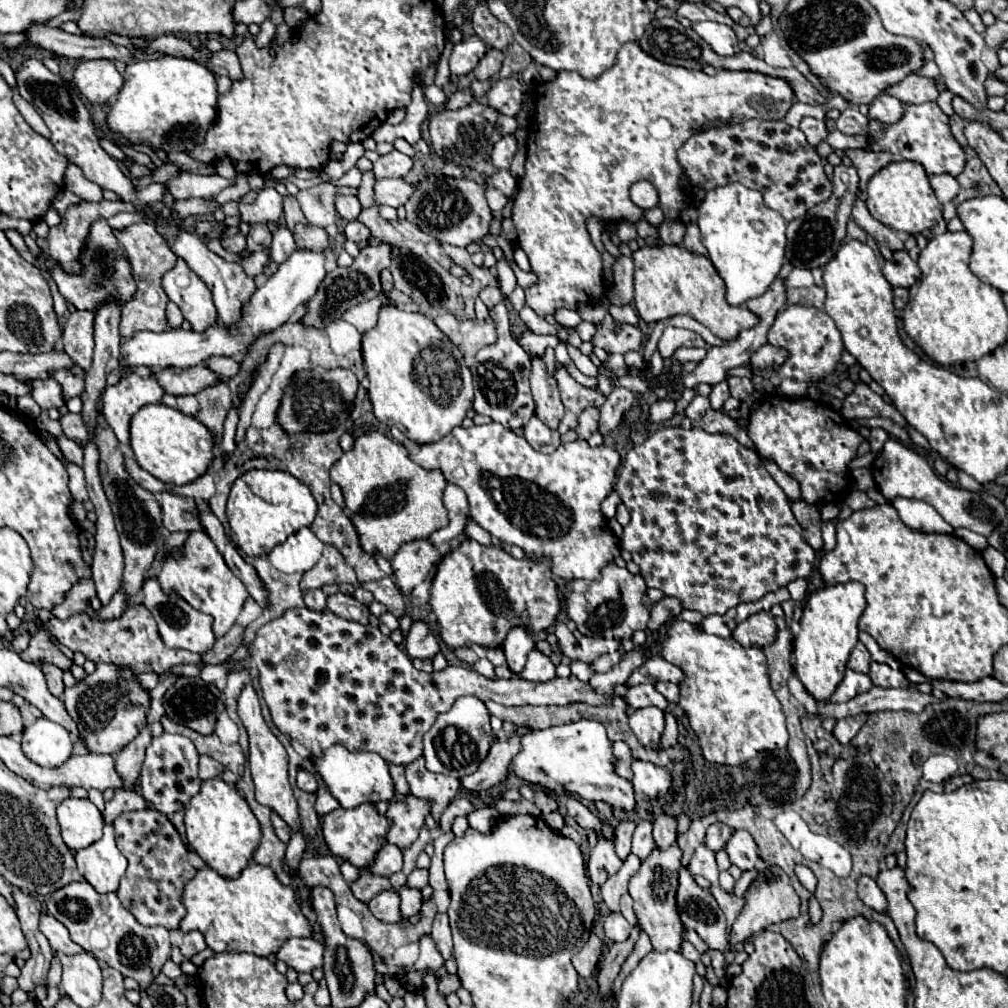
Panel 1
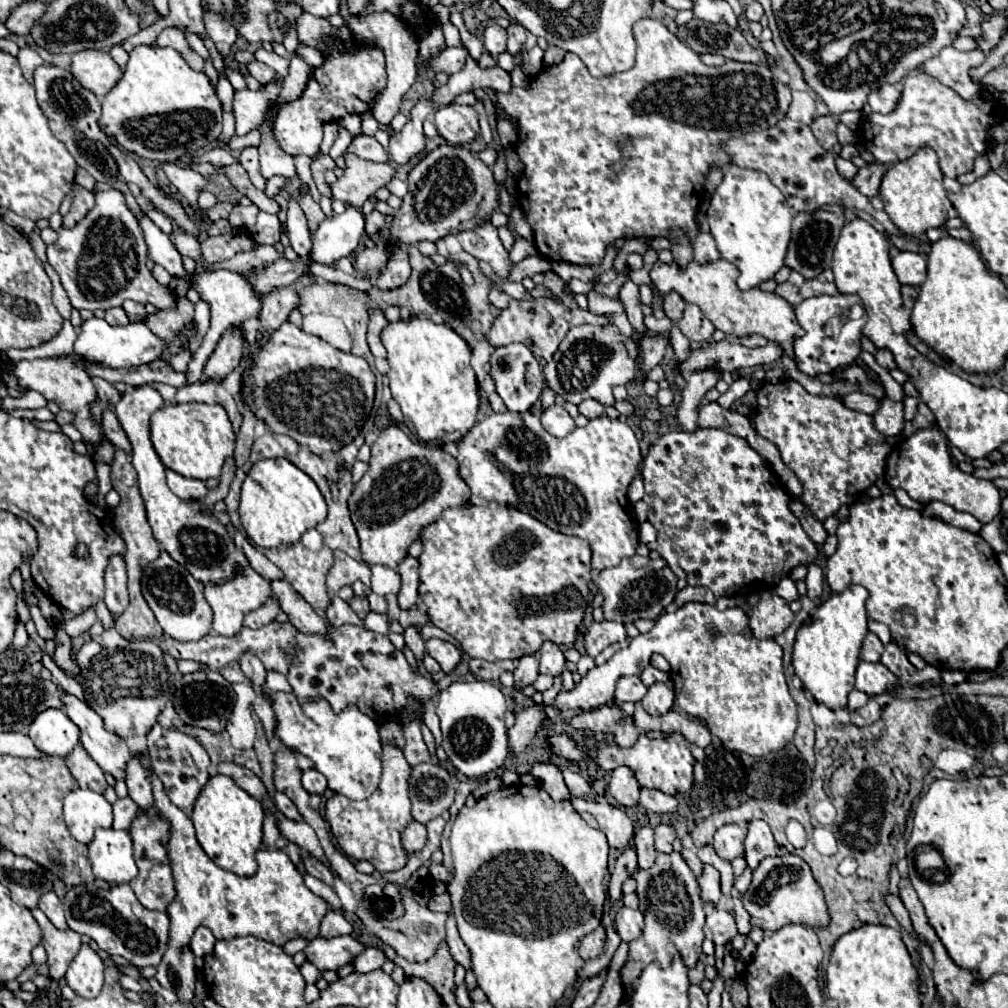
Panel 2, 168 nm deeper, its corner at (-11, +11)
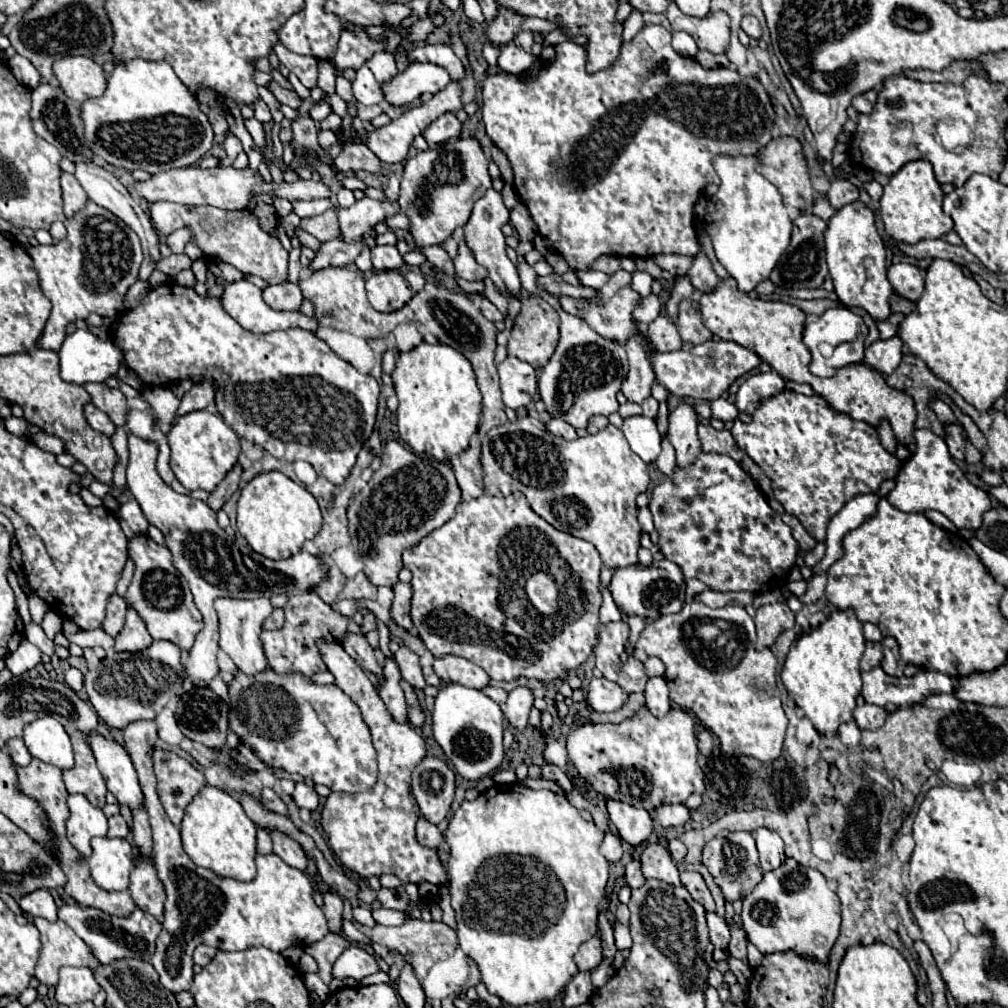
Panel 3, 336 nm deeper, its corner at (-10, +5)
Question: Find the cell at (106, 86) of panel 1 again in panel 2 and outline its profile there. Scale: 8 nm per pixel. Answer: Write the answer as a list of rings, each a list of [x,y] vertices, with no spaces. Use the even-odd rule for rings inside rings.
[[[82,50],[72,54],[70,72],[98,98],[108,94],[122,76],[122,68],[110,58],[106,50]]]

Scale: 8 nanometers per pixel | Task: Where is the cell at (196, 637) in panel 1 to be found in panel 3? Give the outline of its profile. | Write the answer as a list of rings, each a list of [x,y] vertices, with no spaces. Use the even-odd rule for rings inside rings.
[[[141,534],[131,540],[129,554],[135,560],[135,574],[125,600],[135,606],[139,616],[147,622],[147,630],[155,640],[169,640],[181,650],[191,650],[195,636],[199,634],[199,630],[203,630],[203,616],[193,602],[189,584],[171,564],[171,552],[149,536]]]

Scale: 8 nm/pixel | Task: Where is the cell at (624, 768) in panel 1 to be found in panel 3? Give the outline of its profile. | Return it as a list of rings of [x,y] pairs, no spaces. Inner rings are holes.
[[[607,800],[607,810],[611,822],[617,826],[617,832],[625,842],[639,846],[649,838],[653,830],[653,820],[649,818],[647,810],[629,806],[619,800]]]

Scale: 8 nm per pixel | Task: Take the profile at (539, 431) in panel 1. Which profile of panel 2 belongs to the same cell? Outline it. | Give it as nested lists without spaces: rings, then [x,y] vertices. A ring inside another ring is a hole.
[[[554,404],[554,406],[550,406],[548,410],[544,410],[542,416],[540,416],[540,420],[542,420],[542,426],[544,426],[550,434],[554,434],[554,436],[558,436],[558,438],[570,434],[570,432],[576,428],[572,416],[570,416],[560,404]]]

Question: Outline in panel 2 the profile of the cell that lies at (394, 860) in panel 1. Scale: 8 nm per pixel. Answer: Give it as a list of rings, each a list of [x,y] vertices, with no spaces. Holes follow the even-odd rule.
[[[410,822],[408,828],[404,830],[404,848],[408,854],[414,854],[418,850],[422,850],[422,846],[426,844],[426,826],[420,824],[420,822]]]

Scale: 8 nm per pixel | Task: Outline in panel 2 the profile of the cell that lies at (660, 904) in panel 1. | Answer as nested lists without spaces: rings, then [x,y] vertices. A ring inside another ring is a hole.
[[[678,852],[658,854],[654,866],[640,870],[636,874],[636,884],[636,894],[640,900],[638,910],[644,914],[644,928],[642,934],[634,942],[630,942],[628,962],[620,970],[622,986],[632,984],[642,974],[642,970],[652,962],[660,962],[664,964],[664,968],[668,968],[676,954],[680,954],[688,968],[694,968],[702,954],[700,946],[704,942],[702,928],[706,914],[704,904],[700,900],[700,888],[692,870]]]

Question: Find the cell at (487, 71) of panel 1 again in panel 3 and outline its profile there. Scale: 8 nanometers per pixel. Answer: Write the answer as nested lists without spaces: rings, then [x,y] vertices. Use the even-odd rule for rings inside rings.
[[[499,8],[497,18],[487,26],[485,36],[491,44],[495,46],[505,46],[507,42],[511,42],[517,32],[521,30],[521,16],[511,12],[511,10],[503,10]]]

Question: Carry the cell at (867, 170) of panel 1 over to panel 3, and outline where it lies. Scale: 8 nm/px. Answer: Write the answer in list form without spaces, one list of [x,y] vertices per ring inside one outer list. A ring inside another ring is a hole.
[[[835,178],[835,180],[831,182],[831,188],[829,188],[829,192],[827,192],[827,198],[829,198],[831,206],[839,210],[839,208],[843,208],[843,206],[853,204],[855,200],[859,200],[859,190],[857,190],[857,186],[851,184],[849,180],[845,180],[845,178]]]

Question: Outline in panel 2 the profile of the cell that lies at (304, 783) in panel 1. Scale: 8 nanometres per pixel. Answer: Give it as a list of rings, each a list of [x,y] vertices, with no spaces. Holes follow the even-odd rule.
[[[310,768],[310,770],[306,770],[302,774],[302,786],[310,794],[324,794],[324,790],[326,790],[326,778],[318,770]]]

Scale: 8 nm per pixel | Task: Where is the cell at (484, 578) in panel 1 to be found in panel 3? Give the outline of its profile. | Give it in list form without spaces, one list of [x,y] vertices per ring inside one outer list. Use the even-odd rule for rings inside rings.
[[[511,494],[511,496],[479,496],[469,502],[461,502],[457,506],[455,516],[445,522],[441,528],[427,534],[419,544],[407,548],[403,552],[403,564],[413,572],[411,586],[413,586],[413,600],[411,600],[411,618],[413,624],[419,630],[421,640],[425,646],[433,652],[433,656],[445,656],[455,654],[463,656],[477,666],[481,666],[489,678],[493,680],[513,680],[519,676],[535,678],[535,680],[553,680],[565,676],[569,670],[575,670],[579,664],[587,660],[591,650],[597,642],[597,618],[599,618],[599,606],[601,606],[601,592],[599,592],[599,570],[601,570],[601,558],[593,544],[575,538],[571,534],[563,534],[555,530],[551,524],[543,522],[529,506],[523,494]]]

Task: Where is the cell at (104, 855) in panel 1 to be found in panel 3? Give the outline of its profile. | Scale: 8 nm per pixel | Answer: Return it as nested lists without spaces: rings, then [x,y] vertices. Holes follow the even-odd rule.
[[[93,838],[91,840],[93,846],[93,854],[87,858],[89,868],[91,868],[91,876],[95,880],[95,884],[103,890],[127,890],[129,888],[129,874],[133,870],[133,846],[125,840],[125,838]]]

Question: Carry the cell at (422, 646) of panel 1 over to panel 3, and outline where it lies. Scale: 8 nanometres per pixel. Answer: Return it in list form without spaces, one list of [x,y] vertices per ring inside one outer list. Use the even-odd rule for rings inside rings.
[[[453,654],[439,656],[435,658],[433,668],[439,678],[451,680],[469,688],[483,688],[489,684],[489,676],[485,674],[485,670],[479,668],[475,662],[461,656],[453,656]]]

